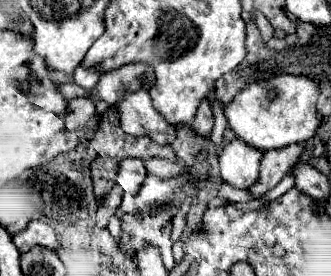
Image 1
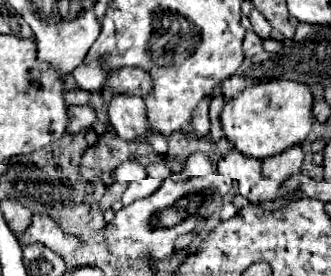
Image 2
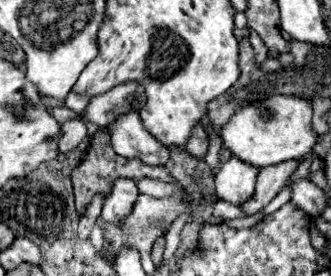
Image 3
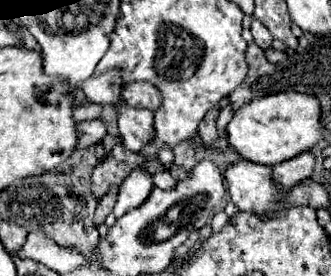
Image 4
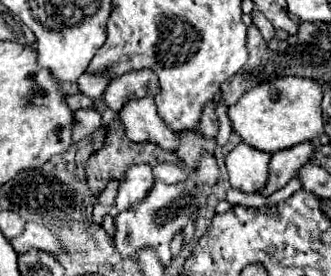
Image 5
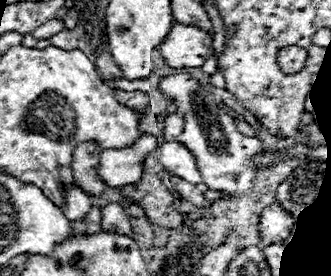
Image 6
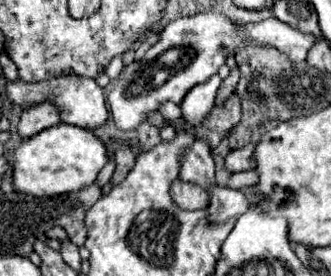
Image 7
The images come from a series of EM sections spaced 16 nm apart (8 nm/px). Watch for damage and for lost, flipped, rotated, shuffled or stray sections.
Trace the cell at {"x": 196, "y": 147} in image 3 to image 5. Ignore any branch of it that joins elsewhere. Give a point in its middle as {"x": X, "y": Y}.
{"x": 208, "y": 127}

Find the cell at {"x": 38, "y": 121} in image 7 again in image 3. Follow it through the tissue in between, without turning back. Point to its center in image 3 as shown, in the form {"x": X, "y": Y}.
{"x": 272, "y": 179}

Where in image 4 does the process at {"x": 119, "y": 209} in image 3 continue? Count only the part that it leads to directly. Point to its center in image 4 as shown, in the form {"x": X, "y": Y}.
{"x": 137, "y": 187}

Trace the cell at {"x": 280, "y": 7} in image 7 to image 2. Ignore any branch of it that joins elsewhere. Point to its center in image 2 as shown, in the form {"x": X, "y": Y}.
{"x": 45, "y": 267}

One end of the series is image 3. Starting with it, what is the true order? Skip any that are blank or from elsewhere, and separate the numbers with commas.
3, 1, 5, 6, 2, 4, 7

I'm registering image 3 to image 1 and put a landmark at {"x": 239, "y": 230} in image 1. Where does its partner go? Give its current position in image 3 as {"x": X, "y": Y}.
{"x": 232, "y": 247}

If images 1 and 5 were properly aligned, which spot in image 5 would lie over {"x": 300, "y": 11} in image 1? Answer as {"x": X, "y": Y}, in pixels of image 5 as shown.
{"x": 301, "y": 11}

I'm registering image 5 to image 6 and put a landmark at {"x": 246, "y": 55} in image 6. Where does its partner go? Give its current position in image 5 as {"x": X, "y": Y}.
{"x": 250, "y": 231}

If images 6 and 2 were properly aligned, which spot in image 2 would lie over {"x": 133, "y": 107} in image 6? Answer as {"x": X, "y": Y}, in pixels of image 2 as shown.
{"x": 194, "y": 122}

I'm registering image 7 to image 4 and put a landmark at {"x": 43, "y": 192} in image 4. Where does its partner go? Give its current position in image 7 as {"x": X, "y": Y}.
{"x": 289, "y": 100}

